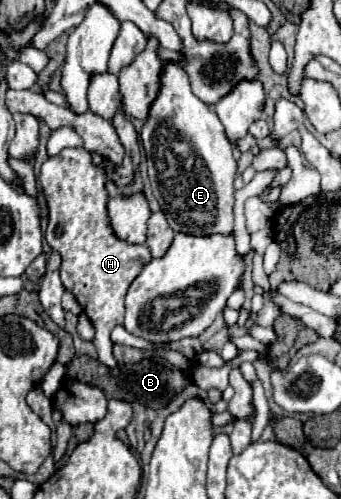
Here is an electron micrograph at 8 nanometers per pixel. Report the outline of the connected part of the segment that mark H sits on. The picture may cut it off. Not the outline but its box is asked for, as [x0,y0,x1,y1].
[38,148,151,368]

